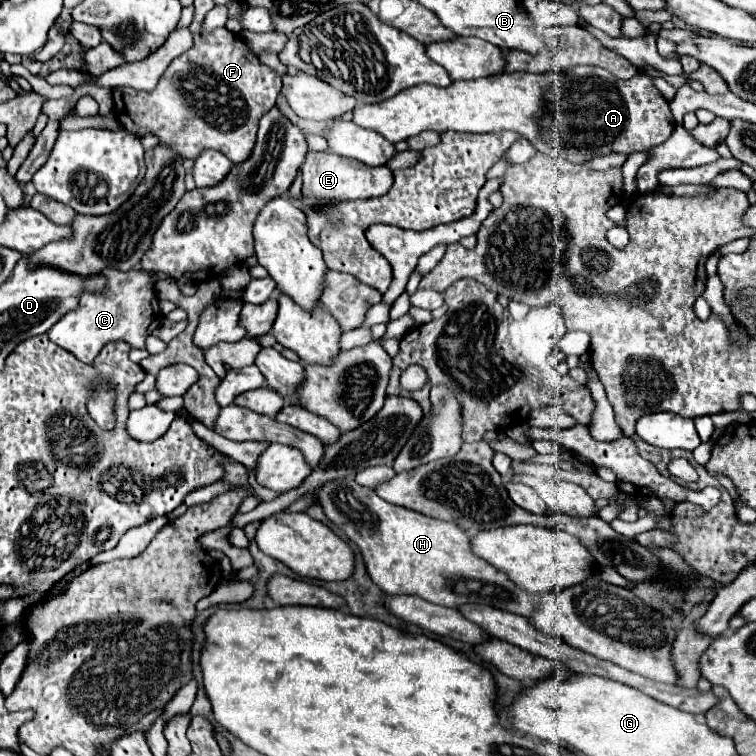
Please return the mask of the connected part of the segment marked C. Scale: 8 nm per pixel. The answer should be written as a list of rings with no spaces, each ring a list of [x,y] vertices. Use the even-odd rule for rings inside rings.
[[[105,268],[99,274],[107,278],[103,294],[85,292],[79,298],[79,306],[65,314],[49,332],[49,340],[67,352],[75,354],[81,362],[93,364],[93,358],[101,352],[101,348],[109,342],[123,340],[133,348],[145,348],[145,338],[160,326],[162,315],[157,310],[157,294],[155,286],[147,272],[143,270],[113,270]]]

